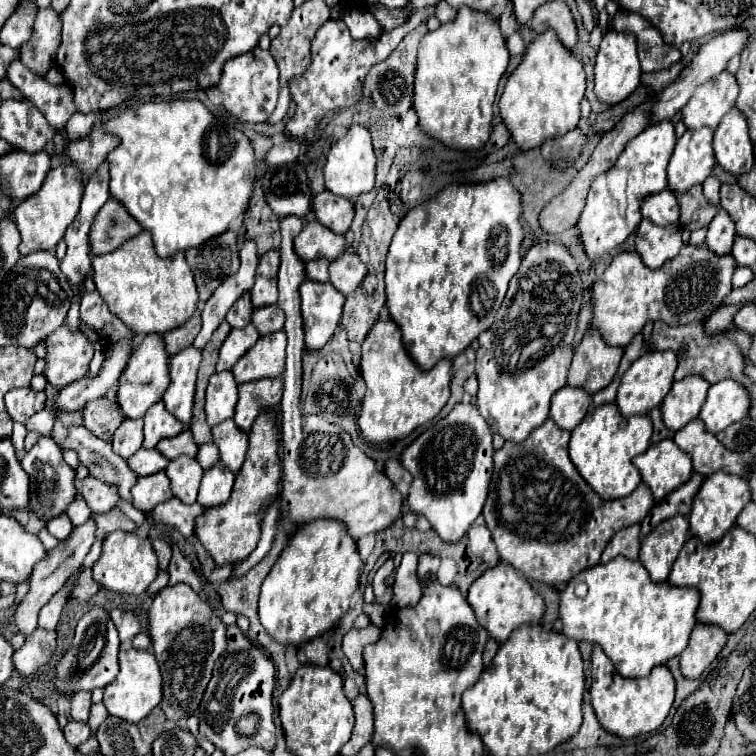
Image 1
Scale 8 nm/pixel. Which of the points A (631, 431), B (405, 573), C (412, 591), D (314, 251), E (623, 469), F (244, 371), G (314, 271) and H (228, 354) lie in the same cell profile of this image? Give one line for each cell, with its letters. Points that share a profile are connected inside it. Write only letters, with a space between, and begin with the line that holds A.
A E
B C
D
F
G
H

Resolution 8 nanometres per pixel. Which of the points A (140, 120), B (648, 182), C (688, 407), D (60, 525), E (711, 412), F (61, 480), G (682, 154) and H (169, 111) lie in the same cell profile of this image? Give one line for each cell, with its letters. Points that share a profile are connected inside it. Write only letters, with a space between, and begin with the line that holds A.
A H
B
C
D
E
F
G

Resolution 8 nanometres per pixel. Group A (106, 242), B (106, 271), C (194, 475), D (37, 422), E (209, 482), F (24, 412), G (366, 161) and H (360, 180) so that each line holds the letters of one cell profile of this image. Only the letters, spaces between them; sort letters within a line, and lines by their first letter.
A
B
C
D
E
F
G H

